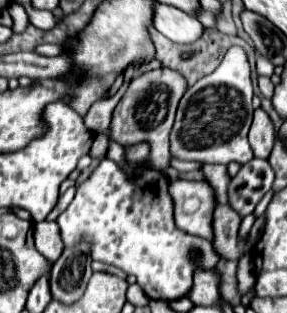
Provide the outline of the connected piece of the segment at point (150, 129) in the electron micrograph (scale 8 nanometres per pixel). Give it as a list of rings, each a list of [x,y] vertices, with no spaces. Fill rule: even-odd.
[[[159,67],[153,71],[147,71],[135,79],[131,79],[125,95],[117,103],[113,111],[113,121],[111,121],[111,137],[125,145],[135,145],[139,141],[147,141],[151,145],[151,155],[149,155],[149,165],[155,169],[167,169],[171,155],[169,155],[169,133],[173,127],[177,103],[187,91],[187,79],[169,69],[169,67]]]

